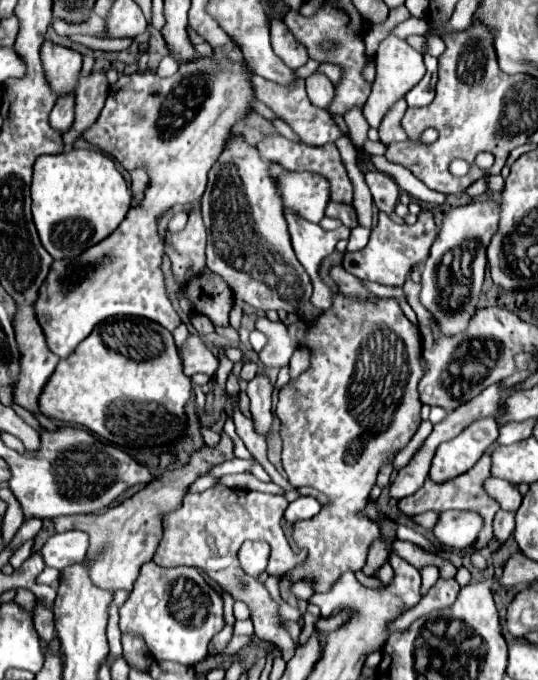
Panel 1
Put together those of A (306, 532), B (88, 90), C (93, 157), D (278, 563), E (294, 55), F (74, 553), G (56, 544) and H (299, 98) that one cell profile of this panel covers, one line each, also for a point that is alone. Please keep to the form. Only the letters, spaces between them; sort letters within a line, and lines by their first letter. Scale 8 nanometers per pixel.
A
B
C
D
E
F G
H

